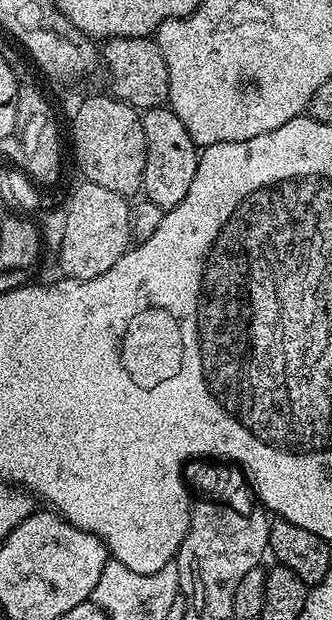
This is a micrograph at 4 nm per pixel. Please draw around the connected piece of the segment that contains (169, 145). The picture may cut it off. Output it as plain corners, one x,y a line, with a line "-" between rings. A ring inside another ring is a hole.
170,107
149,109
143,114
146,131
146,171
144,172
143,196
162,210
173,209
186,199
190,191
190,183
194,183
200,153
194,139
190,139
190,131
182,127
182,119
174,115

